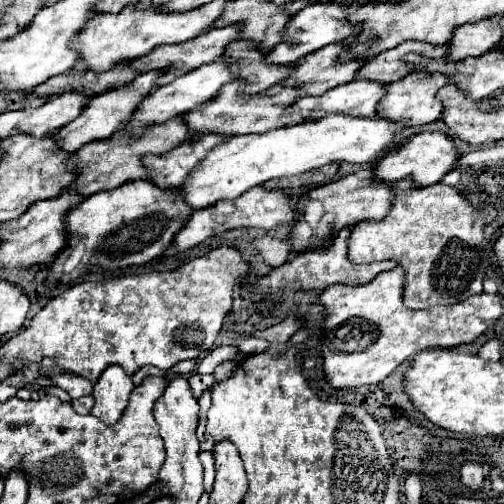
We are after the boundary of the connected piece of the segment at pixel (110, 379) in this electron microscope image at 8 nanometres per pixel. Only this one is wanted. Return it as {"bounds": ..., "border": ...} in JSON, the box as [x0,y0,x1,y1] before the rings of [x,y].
{"bounds":[90,366,134,426],"border":[[[108,366],[102,372],[100,380],[94,384],[92,396],[96,404],[90,410],[90,414],[102,418],[102,422],[108,426],[116,424],[128,404],[132,388],[134,388],[132,380],[126,376],[126,372],[120,366]]]}

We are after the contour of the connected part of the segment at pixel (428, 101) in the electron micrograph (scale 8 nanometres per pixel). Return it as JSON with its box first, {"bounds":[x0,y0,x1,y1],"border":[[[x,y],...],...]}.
{"bounds":[376,72,448,126],"border":[[[410,72],[408,76],[404,76],[402,80],[390,82],[386,86],[386,96],[382,98],[382,102],[378,102],[378,110],[376,116],[384,118],[384,120],[392,120],[398,122],[402,126],[422,126],[422,124],[430,124],[440,120],[442,116],[442,102],[438,102],[436,92],[448,84],[448,78],[442,74],[426,74],[426,72]]]}

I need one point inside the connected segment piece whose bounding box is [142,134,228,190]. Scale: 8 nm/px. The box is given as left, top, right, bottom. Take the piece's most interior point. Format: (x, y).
(168, 170)

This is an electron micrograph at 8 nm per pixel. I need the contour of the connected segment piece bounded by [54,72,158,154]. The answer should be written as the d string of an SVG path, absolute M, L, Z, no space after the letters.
M146 72L140 74L138 78L134 78L134 82L130 82L128 86L122 86L118 90L108 90L106 94L98 94L94 98L88 100L88 104L84 106L82 114L78 114L78 118L74 118L70 124L62 126L56 134L54 140L56 144L64 150L74 154L80 146L94 142L94 140L106 140L110 138L118 128L122 128L122 124L126 122L126 118L136 110L138 102L154 88L154 80L158 78L158 72Z

